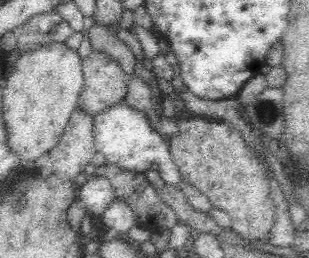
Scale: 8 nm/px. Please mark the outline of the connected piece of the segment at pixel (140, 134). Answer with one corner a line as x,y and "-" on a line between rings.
124,101
93,117
93,145
97,152
104,155
107,164
118,166
124,171
142,173
152,162
157,162
157,172
162,182
182,191
183,179
170,156
167,141
150,128
143,112
126,106

